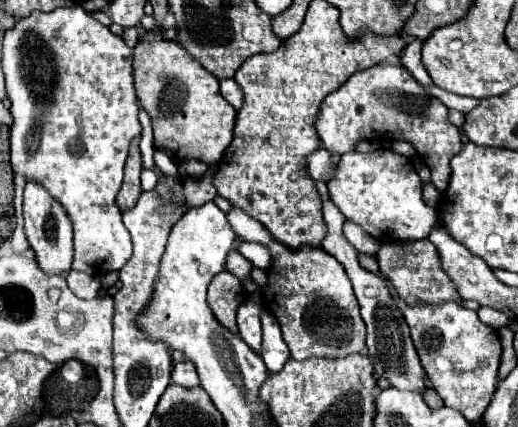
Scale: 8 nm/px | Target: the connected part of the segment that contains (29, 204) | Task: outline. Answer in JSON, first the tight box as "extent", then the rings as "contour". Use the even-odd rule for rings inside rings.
{"extent":[24,182,72,276],"contour":[[[28,182],[24,188],[24,232],[30,248],[36,254],[36,262],[40,270],[48,276],[66,274],[72,268],[72,224],[64,212],[64,208],[50,198],[44,186],[36,182]]]}

